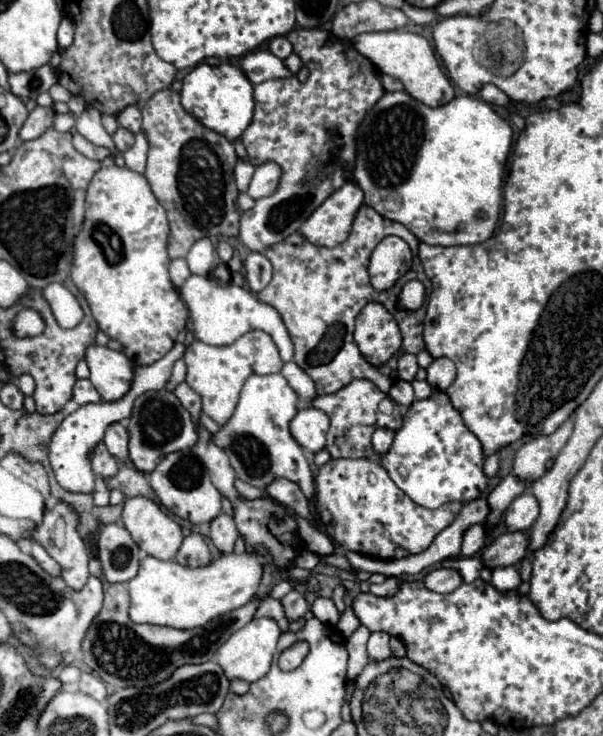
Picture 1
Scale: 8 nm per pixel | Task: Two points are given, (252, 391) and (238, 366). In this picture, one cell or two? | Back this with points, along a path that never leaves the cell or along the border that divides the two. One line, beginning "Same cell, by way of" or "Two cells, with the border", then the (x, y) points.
Two cells, with the border (221, 427), (227, 424), (231, 416), (233, 416), (241, 390), (245, 382), (252, 375), (281, 373)

